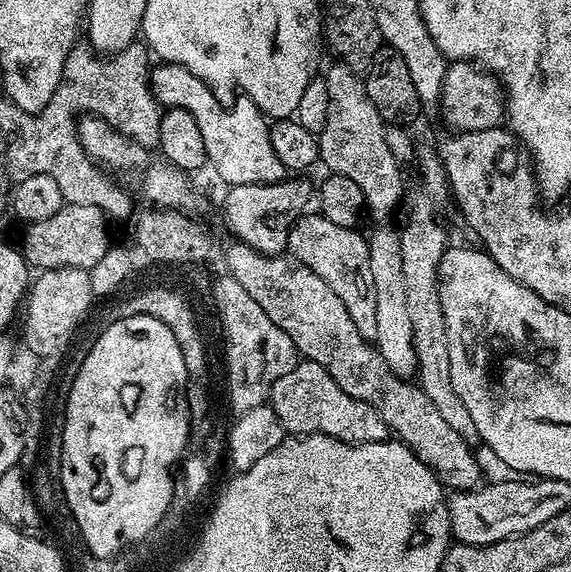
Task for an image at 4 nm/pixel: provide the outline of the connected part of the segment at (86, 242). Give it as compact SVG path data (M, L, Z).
M65 204L57 214L50 216L50 220L38 220L25 229L28 231L22 245L24 260L37 271L67 266L89 271L110 248L107 224L106 215L98 208Z

